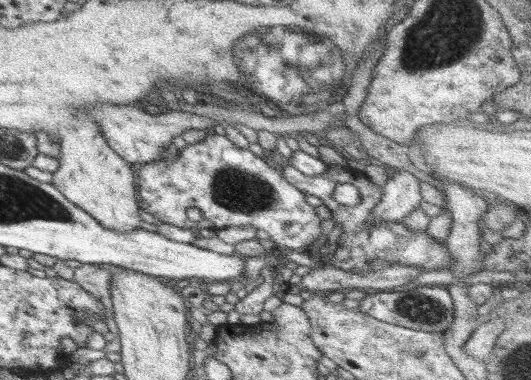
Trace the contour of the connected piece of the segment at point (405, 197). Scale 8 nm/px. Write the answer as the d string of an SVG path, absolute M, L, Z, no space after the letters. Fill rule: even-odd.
M406 171L393 172L381 188L379 201L370 211L370 221L402 221L421 203L418 179Z

